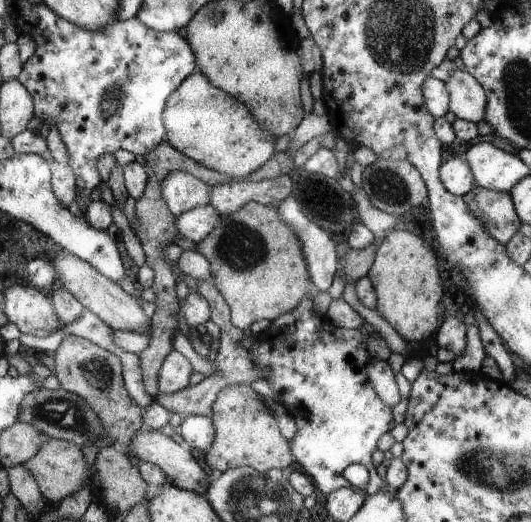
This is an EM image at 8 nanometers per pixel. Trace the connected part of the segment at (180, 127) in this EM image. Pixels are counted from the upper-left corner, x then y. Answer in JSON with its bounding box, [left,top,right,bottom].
[166,71,275,178]

